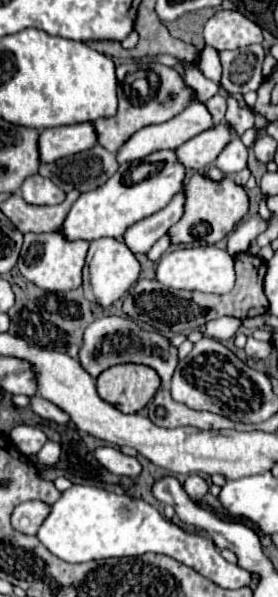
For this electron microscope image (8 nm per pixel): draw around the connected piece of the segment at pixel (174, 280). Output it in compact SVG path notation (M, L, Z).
M196 246L196 248L178 248L166 252L156 270L156 280L164 286L178 290L198 290L226 294L234 286L234 258L216 246Z

